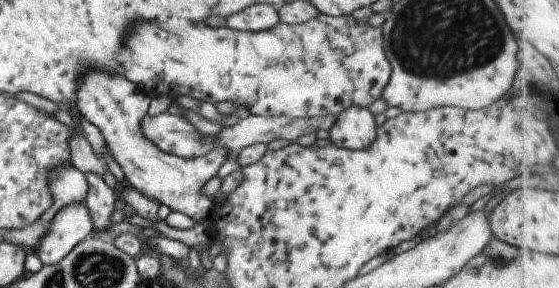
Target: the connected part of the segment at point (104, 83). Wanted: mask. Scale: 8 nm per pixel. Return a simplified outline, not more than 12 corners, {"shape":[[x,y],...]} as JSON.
{"shape":[[87,74],[74,111],[99,128],[129,182],[204,225],[201,192],[229,150],[167,154],[141,134],[151,97]]}

